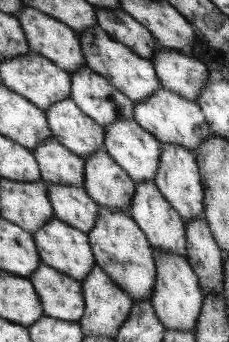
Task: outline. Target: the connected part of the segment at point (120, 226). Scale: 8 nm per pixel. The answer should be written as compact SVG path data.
M98 206L98 217L87 238L94 256L94 264L101 267L117 288L132 300L150 300L155 282L153 249L141 229L123 210Z

